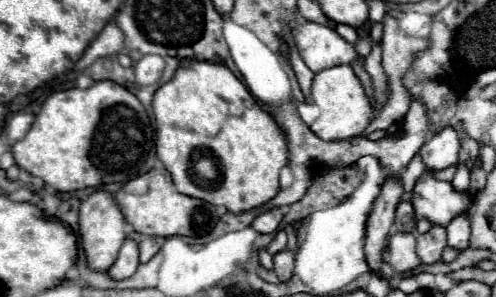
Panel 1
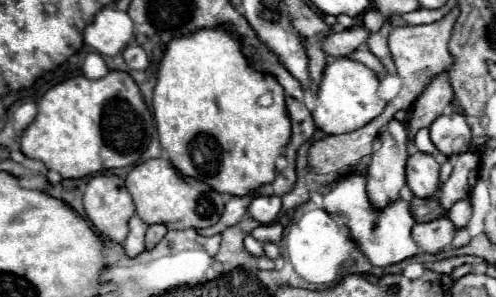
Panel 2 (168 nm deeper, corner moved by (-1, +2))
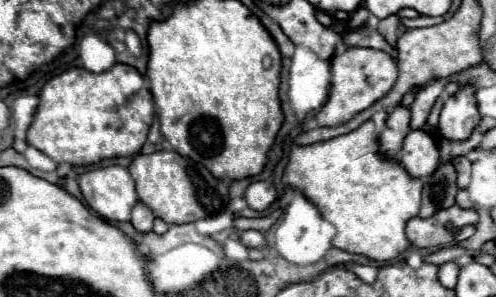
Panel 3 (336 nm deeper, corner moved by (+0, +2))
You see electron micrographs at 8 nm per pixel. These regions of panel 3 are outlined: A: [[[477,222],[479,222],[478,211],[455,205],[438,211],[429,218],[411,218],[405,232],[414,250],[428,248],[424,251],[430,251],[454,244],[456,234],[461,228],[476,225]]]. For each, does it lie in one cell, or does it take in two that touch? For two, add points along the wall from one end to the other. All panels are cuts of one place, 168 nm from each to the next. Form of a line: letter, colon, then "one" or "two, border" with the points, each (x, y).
A: one

